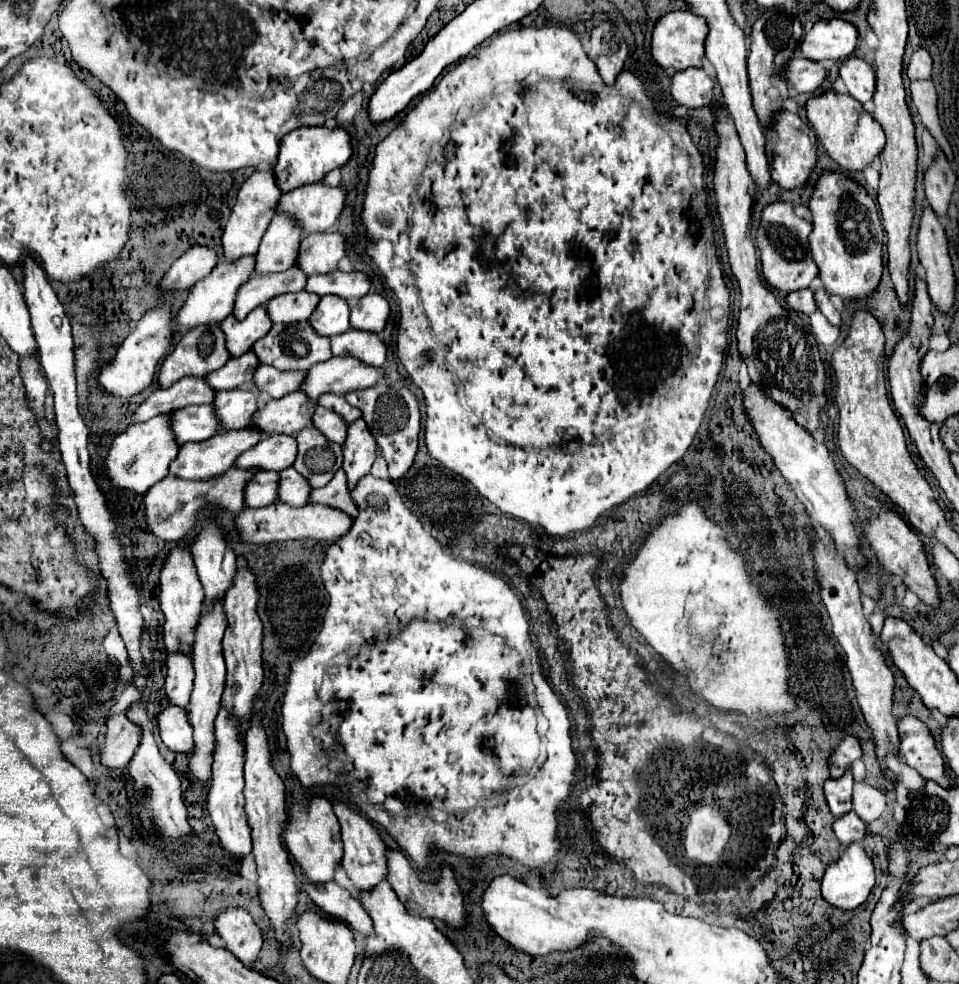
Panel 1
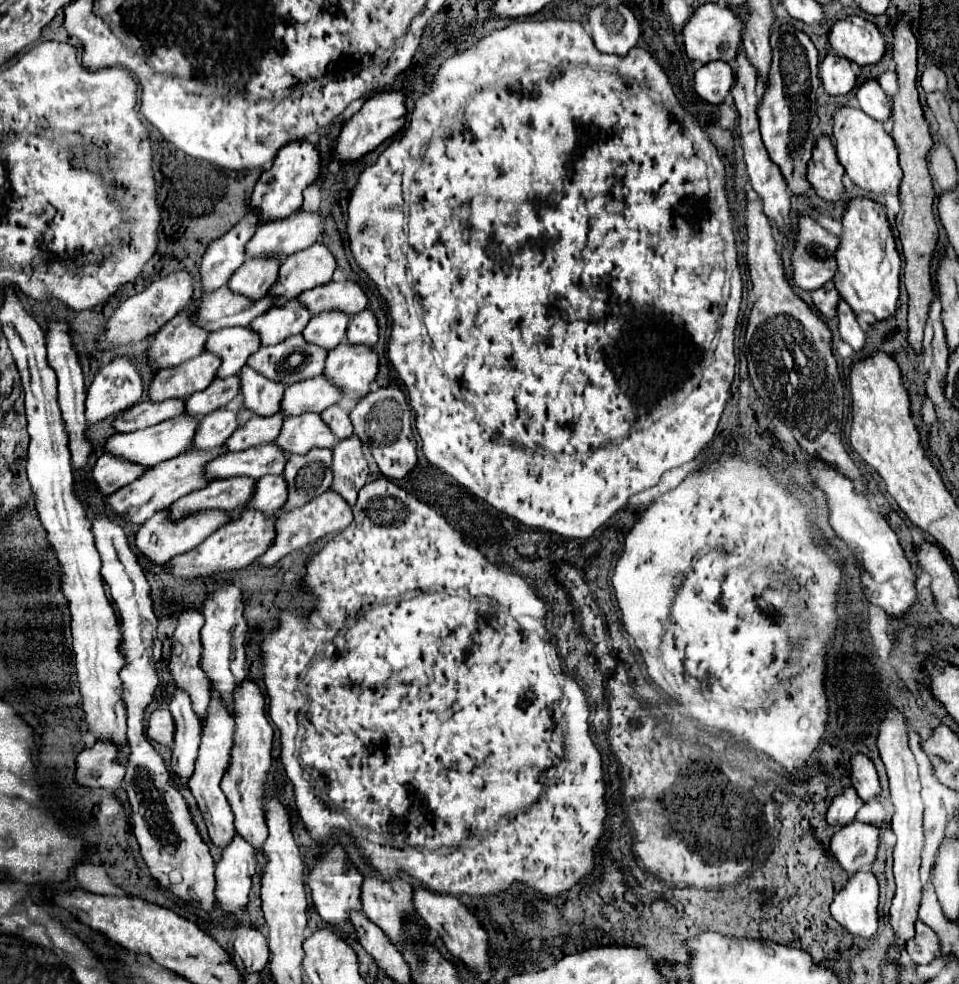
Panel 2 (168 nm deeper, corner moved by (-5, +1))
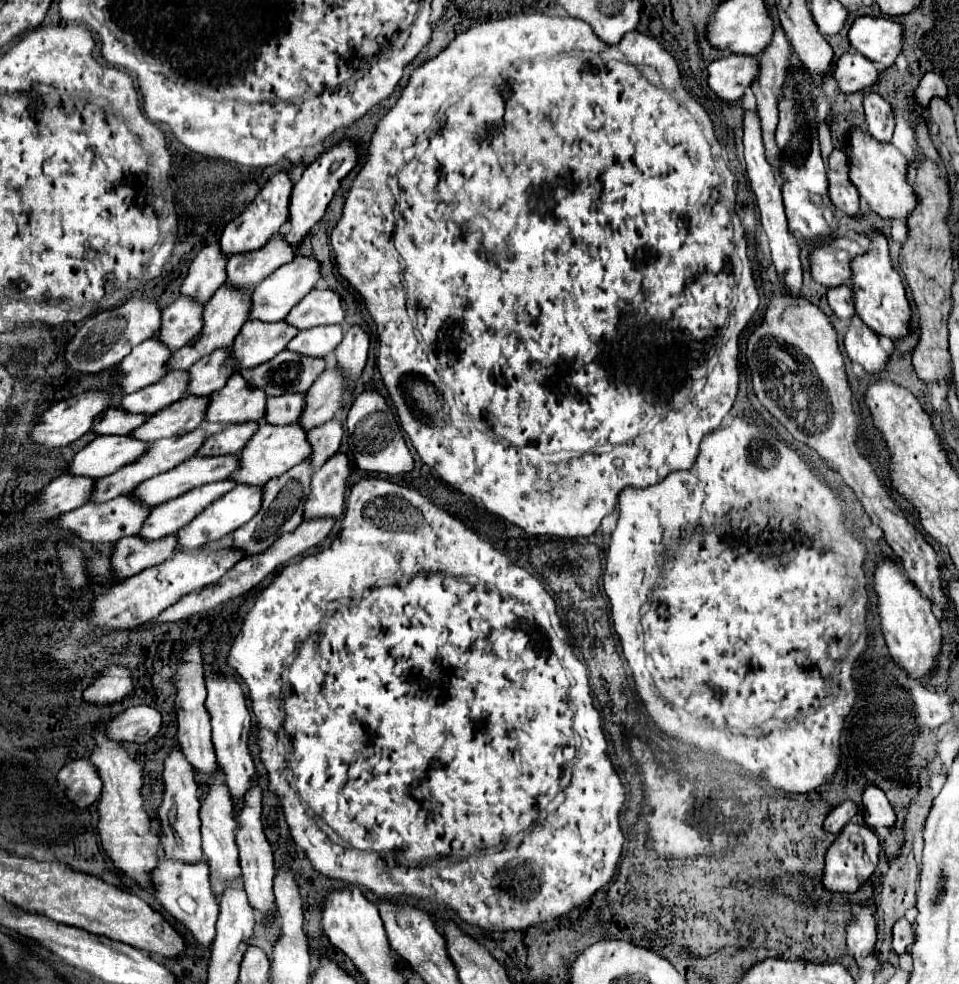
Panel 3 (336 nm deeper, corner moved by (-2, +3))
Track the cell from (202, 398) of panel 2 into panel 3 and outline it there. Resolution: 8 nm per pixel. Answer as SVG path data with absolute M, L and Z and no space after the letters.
M184 396L182 400L176 400L174 404L164 408L162 412L150 416L150 420L140 428L136 428L132 436L138 436L140 440L146 442L182 436L204 422L208 404L210 396Z

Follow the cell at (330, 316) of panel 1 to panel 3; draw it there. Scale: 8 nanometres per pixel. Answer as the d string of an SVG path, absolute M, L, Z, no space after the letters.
M338 324L316 326L310 330L300 330L298 336L292 338L286 348L302 356L322 356L324 358L340 344L340 340L342 340L342 326Z

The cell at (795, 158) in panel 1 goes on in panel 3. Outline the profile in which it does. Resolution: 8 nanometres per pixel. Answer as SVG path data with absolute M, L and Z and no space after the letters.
M832 150L828 156L828 196L832 204L844 214L852 218L860 216L858 190L848 180L848 162L842 150Z

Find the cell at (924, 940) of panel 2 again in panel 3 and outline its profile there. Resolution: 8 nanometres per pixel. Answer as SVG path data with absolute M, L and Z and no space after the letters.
M900 918L900 920L894 924L892 938L894 938L894 950L902 956L902 954L910 952L912 944L914 944L914 940L916 940L916 932L914 932L912 924L910 924L906 918Z

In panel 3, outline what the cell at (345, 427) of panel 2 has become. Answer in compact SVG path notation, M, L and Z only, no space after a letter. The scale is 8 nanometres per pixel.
M330 420L326 424L314 426L308 432L308 440L312 444L310 460L312 460L314 468L320 468L334 452L340 450L342 438L344 438L344 426L338 420Z

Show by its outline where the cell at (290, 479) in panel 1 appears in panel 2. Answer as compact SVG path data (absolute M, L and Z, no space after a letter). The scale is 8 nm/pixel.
M265 476L255 482L253 498L245 508L261 510L265 514L273 514L279 510L287 500L287 486L283 476Z

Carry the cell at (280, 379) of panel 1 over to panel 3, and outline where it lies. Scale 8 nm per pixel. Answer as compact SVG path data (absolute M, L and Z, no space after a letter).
M232 374L226 386L218 392L212 392L210 406L206 412L208 422L262 422L266 414L266 394L250 386L242 374Z

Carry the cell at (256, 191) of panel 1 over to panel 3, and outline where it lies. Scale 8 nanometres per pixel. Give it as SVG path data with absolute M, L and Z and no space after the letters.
M220 242L204 246L188 268L188 276L182 282L182 296L200 300L202 304L226 282L228 256L220 250Z

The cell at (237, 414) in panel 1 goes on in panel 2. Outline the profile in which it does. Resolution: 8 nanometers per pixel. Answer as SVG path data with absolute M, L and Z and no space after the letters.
M215 410L213 414L207 414L205 418L199 420L199 426L193 436L191 448L195 450L211 450L221 444L235 432L237 422L235 422L235 412L229 410Z

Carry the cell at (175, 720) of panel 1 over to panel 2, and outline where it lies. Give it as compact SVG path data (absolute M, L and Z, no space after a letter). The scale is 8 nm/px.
M167 708L155 710L151 712L151 716L145 722L145 734L149 740L159 742L163 746L173 746L173 720L171 720L171 712Z

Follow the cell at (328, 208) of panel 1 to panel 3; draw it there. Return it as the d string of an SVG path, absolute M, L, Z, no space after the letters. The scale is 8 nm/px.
M274 236L266 246L242 252L238 256L230 256L226 272L228 282L244 288L254 288L274 270L284 266L296 256L296 248L284 240L284 236Z

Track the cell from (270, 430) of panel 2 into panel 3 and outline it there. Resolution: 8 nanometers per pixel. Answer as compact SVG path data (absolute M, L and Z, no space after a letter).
M242 422L232 424L224 428L218 434L212 434L206 438L202 448L198 450L198 456L222 456L222 454L238 454L246 446L246 440L254 436L258 430L258 422Z

